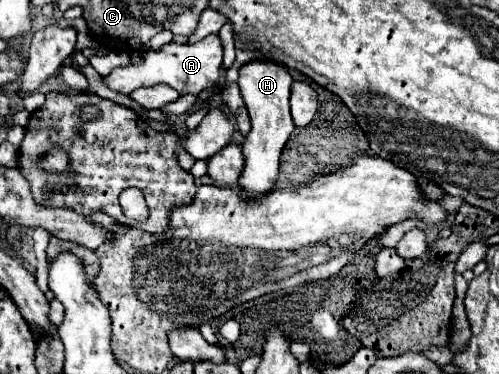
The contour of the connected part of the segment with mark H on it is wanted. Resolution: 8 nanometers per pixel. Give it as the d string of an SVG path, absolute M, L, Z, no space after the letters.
M270 59L248 61L244 63L244 67L240 67L238 85L252 119L252 131L244 139L246 163L238 185L244 189L248 197L260 197L262 193L268 193L274 187L274 181L278 177L280 151L286 145L290 133L294 131L294 121L290 117L290 105L288 105L292 83L294 79L288 73L288 69Z

